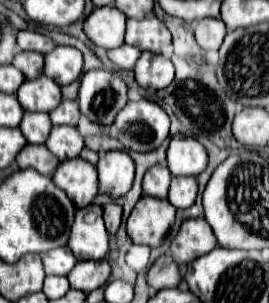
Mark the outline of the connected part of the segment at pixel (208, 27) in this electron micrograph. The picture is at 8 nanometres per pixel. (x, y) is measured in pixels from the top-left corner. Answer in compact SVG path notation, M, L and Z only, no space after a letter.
M205 18L195 24L195 40L203 50L219 50L227 28L221 18Z

